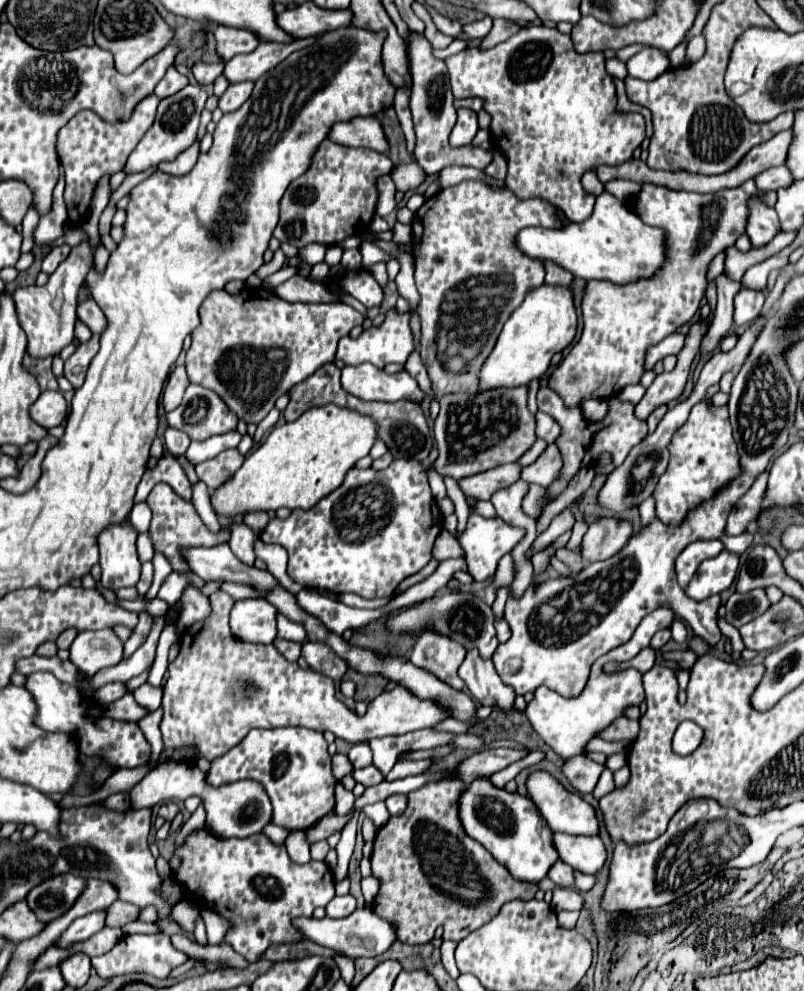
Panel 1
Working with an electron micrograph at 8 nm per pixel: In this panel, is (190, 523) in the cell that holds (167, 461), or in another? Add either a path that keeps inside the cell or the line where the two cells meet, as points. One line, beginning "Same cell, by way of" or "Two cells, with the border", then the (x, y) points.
Two cells, with the border (146, 502), (149, 493), (151, 493), (157, 483), (168, 483), (177, 492), (177, 495), (180, 495), (187, 501), (192, 501)

